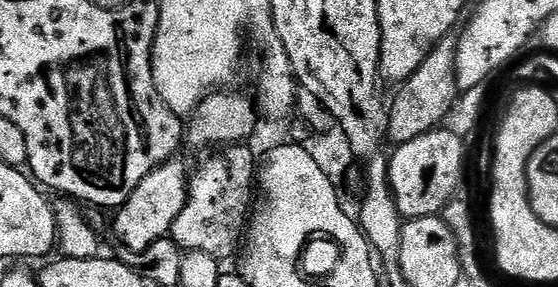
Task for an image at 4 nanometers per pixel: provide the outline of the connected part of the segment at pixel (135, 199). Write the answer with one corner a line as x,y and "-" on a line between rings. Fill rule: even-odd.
171,160
158,166
128,196
124,205
117,207
114,218
114,234
127,247
129,253
135,254
152,244
158,238
165,238
171,233
174,221
182,215
187,203
188,170
179,160

